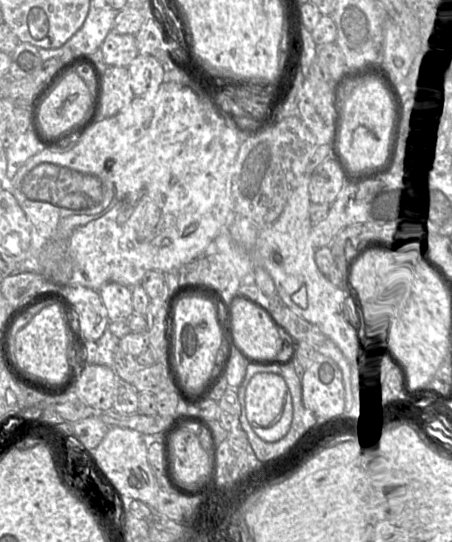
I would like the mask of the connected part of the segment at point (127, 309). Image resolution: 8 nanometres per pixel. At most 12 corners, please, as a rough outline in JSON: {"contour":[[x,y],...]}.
{"contour":[[111,282],[98,290],[110,321],[134,313],[132,287]]}

